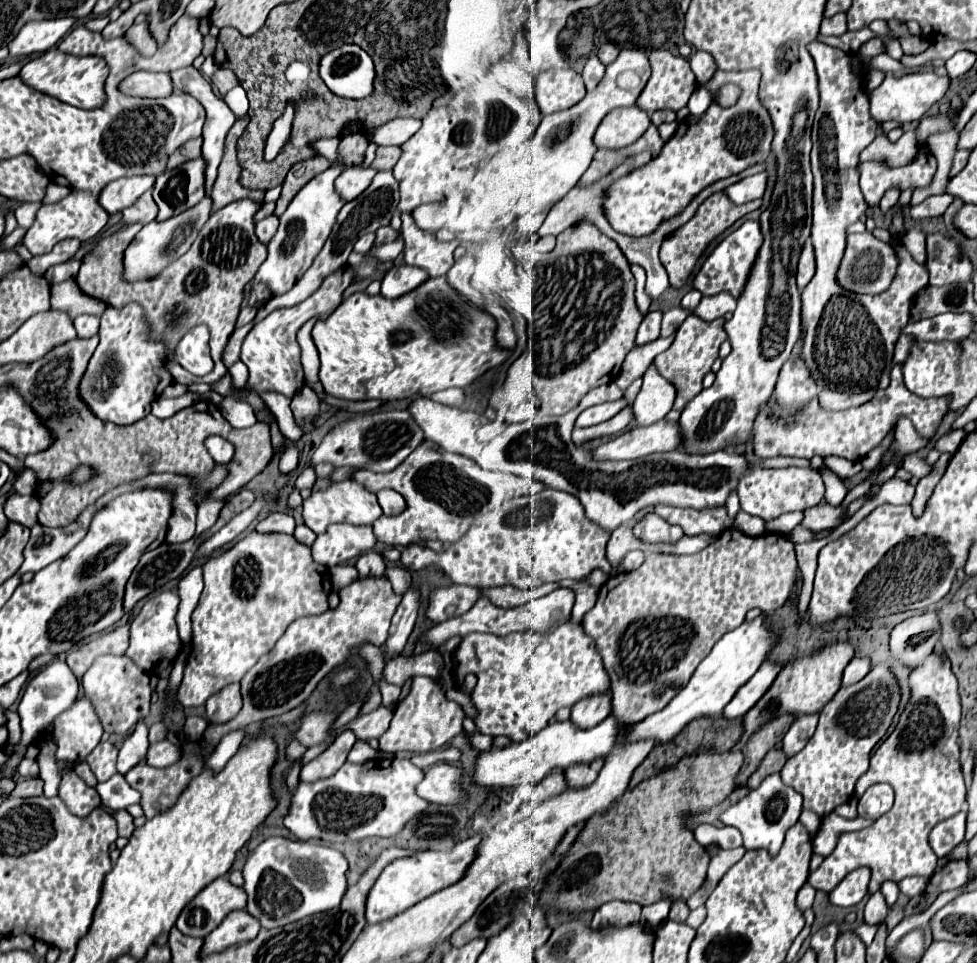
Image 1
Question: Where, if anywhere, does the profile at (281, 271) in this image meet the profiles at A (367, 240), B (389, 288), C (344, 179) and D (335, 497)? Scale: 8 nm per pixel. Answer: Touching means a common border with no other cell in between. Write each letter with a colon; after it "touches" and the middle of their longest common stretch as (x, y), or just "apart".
A: apart
B: apart
C: touches (336, 189)
D: apart

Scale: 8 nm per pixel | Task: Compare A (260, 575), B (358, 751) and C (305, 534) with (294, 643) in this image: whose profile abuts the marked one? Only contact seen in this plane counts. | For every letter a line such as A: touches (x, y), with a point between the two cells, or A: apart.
A: touches (279, 638)
B: apart
C: apart

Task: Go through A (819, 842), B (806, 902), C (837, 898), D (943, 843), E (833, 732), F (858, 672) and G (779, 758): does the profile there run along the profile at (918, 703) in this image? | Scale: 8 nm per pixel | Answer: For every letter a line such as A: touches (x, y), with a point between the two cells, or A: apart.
A: touches (847, 833)
B: touches (811, 886)
C: touches (850, 872)
D: touches (934, 826)
E: touches (868, 765)
F: apart
G: apart

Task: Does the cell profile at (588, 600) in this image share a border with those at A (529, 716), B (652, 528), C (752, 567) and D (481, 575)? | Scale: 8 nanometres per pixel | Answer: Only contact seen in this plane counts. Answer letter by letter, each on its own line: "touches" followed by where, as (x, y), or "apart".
A: touches (574, 621)
B: apart
C: touches (593, 606)
D: touches (572, 579)

